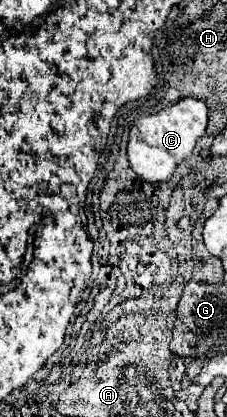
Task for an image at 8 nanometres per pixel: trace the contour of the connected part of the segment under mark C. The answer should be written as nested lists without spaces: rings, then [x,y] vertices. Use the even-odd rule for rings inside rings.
[[[186,97],[178,103],[154,113],[154,115],[140,115],[134,119],[130,127],[130,139],[128,139],[128,161],[134,173],[138,173],[144,181],[156,185],[174,173],[176,165],[180,165],[186,157],[192,155],[192,149],[196,141],[204,135],[208,123],[208,107],[206,103]]]

